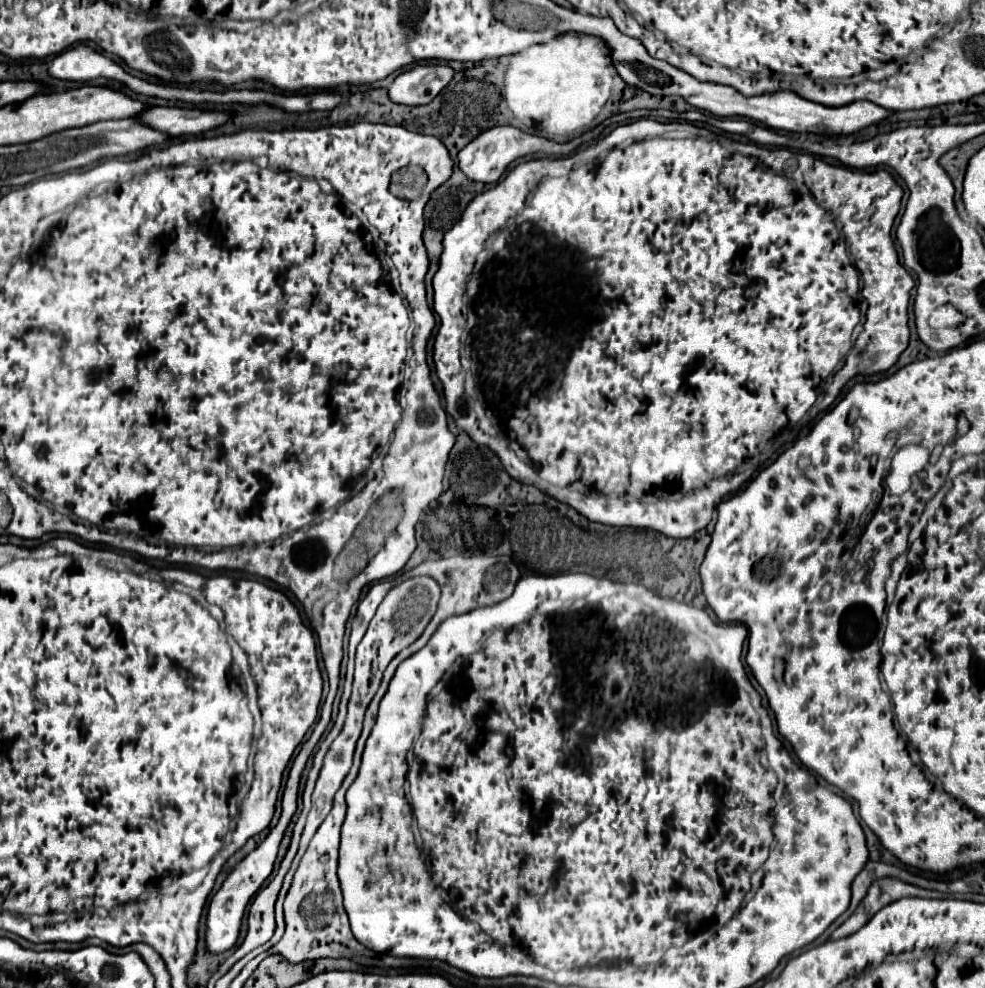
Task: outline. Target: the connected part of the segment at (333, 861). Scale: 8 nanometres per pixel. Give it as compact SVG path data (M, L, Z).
M377 696L373 700L373 704L369 706L367 714L365 714L365 722L363 722L363 732L361 738L357 742L357 750L355 750L355 764L349 772L349 776L345 778L343 786L339 788L339 792L335 794L335 802L333 802L333 810L329 812L329 816L323 820L323 824L319 826L319 830L315 832L313 840L309 842L307 852L303 854L299 868L293 876L291 888L285 896L285 934L283 938L277 942L277 954L283 956L285 960L289 960L291 964L303 962L303 960L317 960L317 958L349 958L361 966L375 966L377 964L377 954L371 950L365 950L355 936L351 934L349 928L349 920L343 908L343 896L341 896L341 888L339 888L339 880L337 880L337 850L339 850L339 830L341 824L345 820L345 792L351 786L351 782L357 776L357 768L359 768L359 760L361 760L361 752L363 752L363 744L375 724L375 710L377 704Z

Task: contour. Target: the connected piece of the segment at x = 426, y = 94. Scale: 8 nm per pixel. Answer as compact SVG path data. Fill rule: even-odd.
M419 64L401 72L389 88L389 100L405 106L429 104L453 78L453 68L441 64Z

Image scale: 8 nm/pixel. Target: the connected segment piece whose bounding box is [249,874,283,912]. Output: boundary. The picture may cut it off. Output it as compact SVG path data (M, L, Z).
M275 874L273 880L263 888L259 890L259 894L255 896L249 912L273 912L273 906L275 906L275 900L277 900L277 894L281 890L281 874Z

